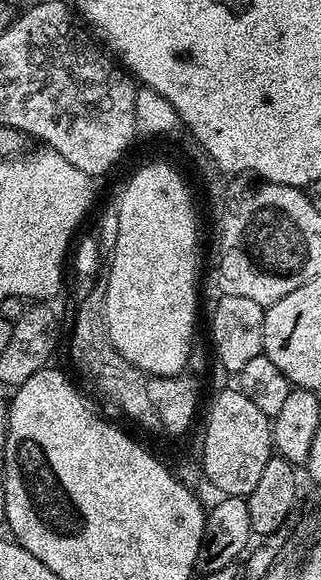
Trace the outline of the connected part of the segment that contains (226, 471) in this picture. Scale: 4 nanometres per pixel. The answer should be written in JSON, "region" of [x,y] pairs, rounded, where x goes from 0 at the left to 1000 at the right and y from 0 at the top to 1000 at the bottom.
{"region":[[[745,672],[688,676],[645,709],[645,738],[632,743],[626,797],[642,831],[657,831],[695,857],[782,853],[826,809],[826,795],[838,795],[847,783],[838,717],[813,712],[813,705],[801,705],[801,698]]]}

